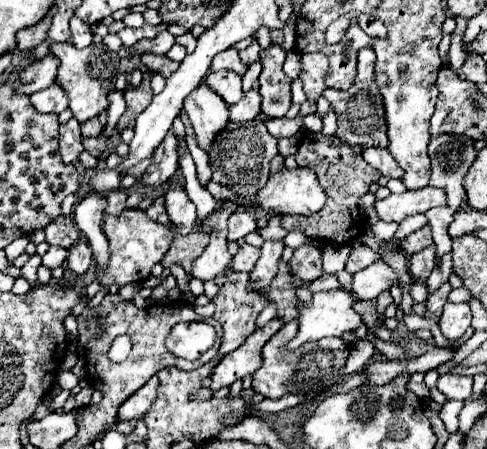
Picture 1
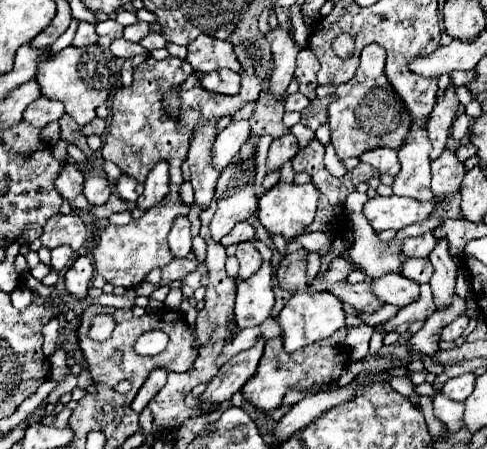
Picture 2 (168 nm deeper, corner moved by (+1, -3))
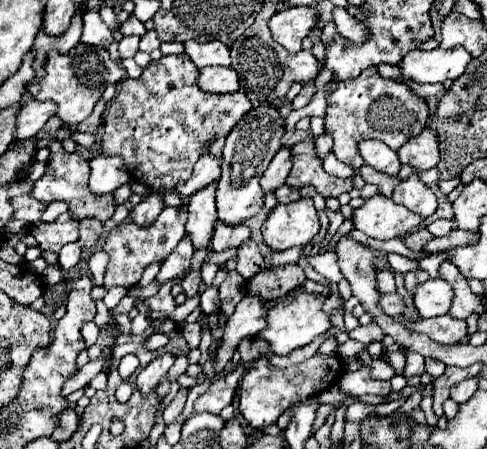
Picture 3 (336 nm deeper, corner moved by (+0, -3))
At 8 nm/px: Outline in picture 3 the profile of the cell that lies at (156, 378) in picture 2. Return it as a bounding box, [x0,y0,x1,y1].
[137,355,175,393]

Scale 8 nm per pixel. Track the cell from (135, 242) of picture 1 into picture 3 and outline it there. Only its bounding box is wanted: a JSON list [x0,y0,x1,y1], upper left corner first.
[103,207,187,289]

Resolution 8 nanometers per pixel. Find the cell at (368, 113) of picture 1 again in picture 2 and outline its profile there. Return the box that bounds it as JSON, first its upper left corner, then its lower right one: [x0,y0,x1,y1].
[316,45,408,159]

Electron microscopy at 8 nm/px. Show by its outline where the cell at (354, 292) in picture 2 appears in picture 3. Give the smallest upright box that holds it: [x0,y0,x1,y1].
[381,293,405,317]

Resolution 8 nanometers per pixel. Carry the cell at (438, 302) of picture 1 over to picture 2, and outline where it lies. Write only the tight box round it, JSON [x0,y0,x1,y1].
[410,295,464,357]

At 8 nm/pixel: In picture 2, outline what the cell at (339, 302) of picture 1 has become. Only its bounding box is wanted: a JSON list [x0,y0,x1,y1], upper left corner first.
[278,291,346,353]

